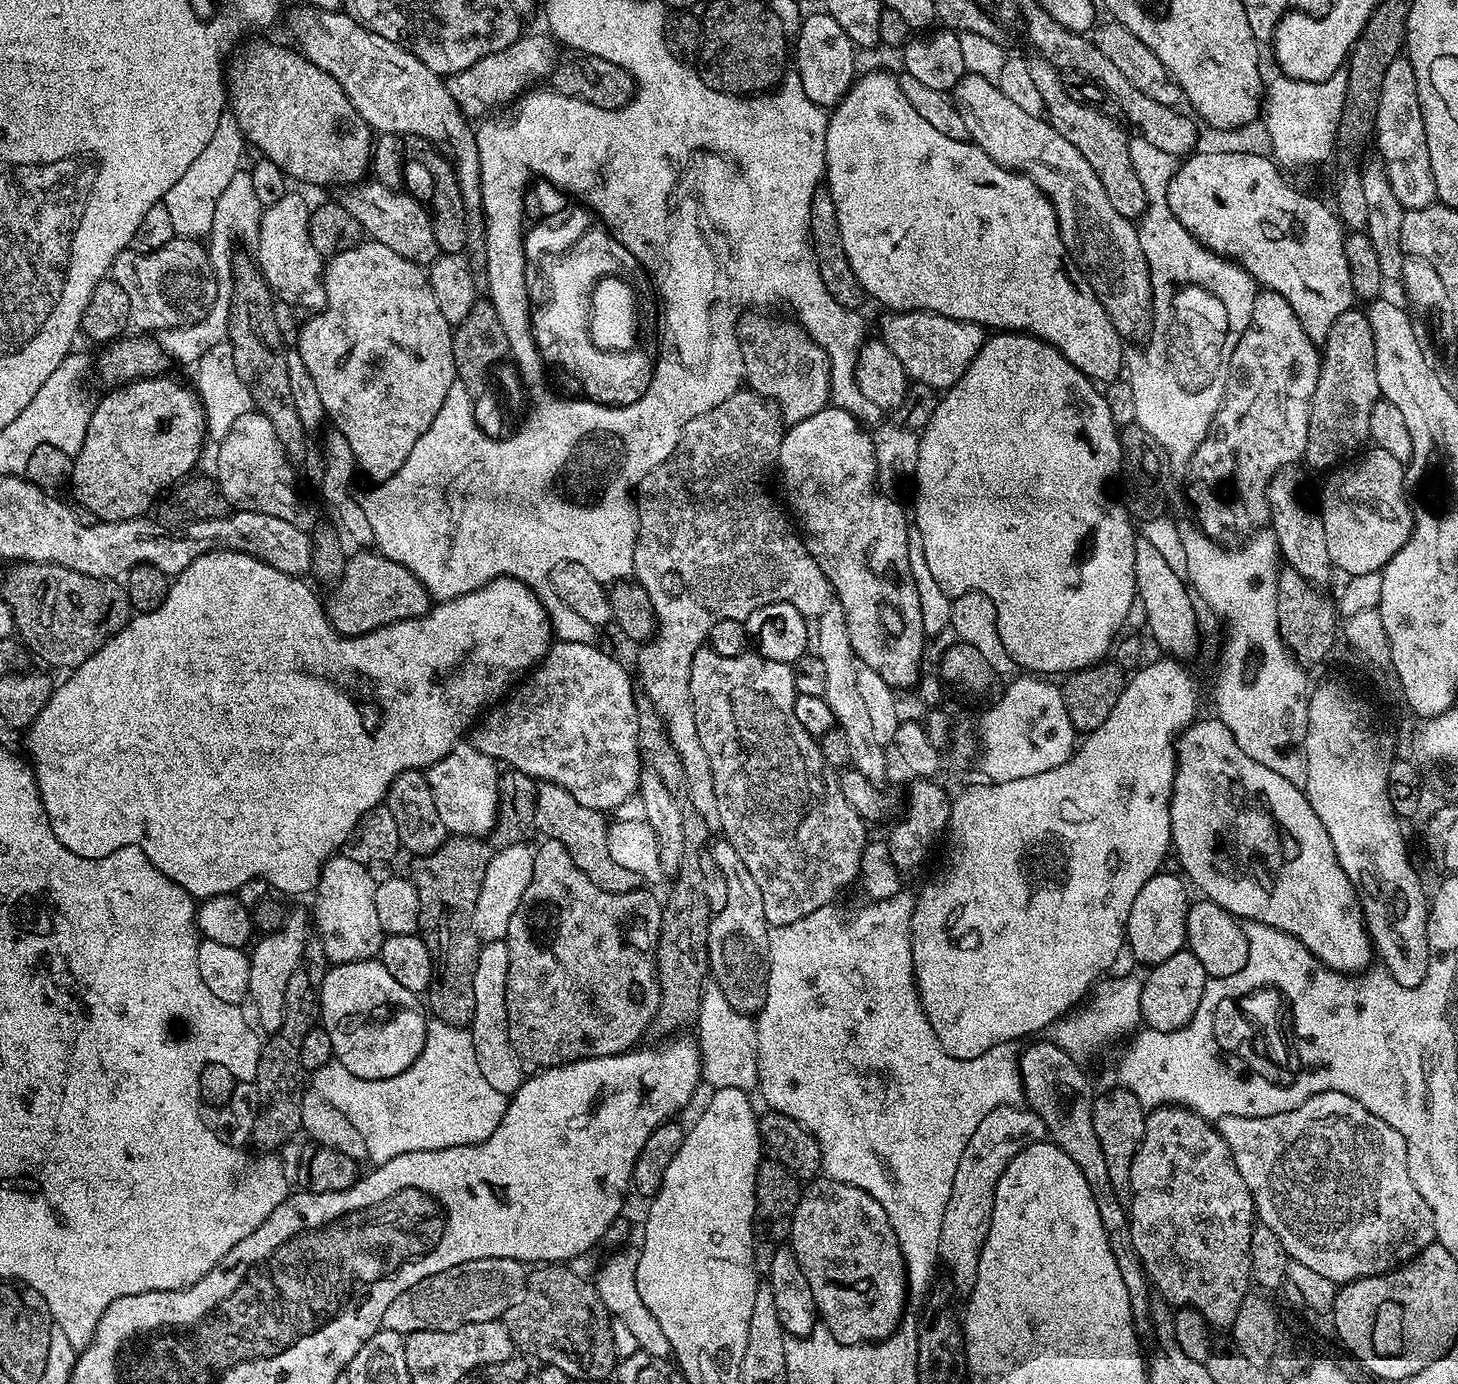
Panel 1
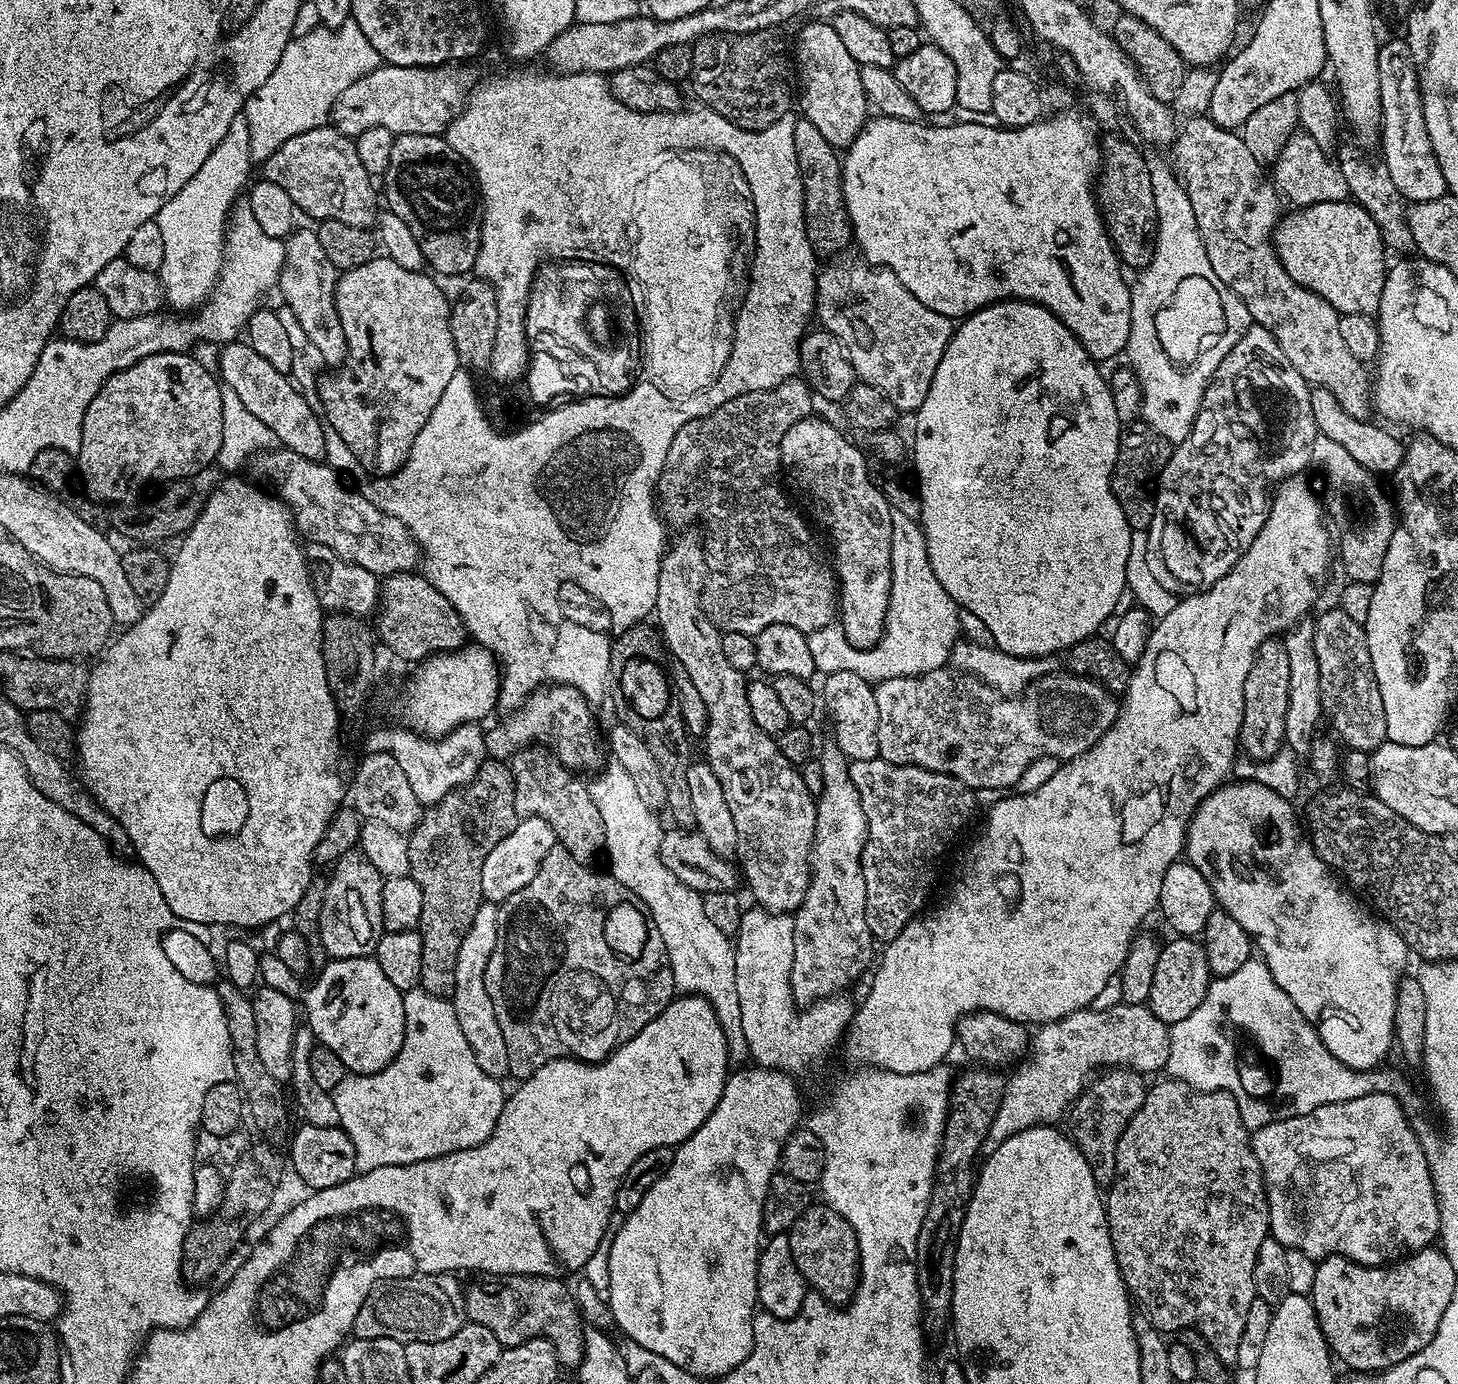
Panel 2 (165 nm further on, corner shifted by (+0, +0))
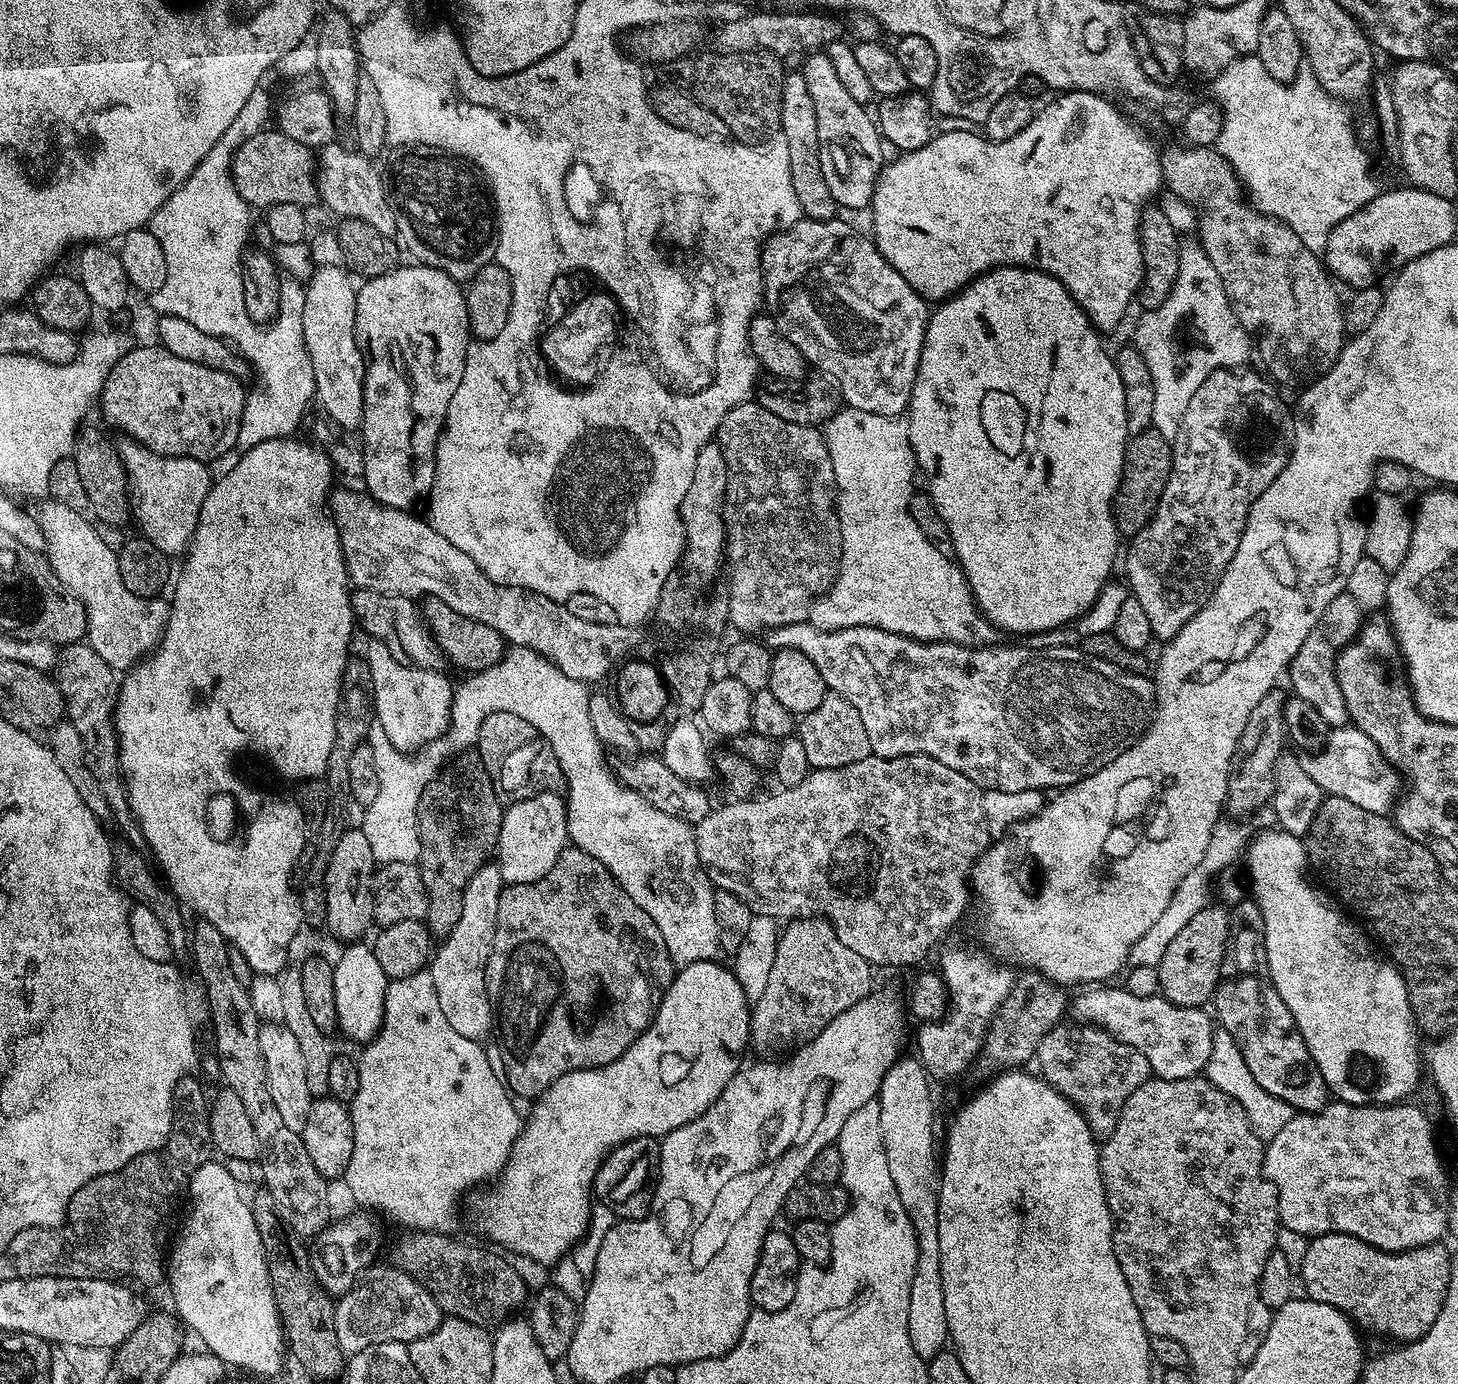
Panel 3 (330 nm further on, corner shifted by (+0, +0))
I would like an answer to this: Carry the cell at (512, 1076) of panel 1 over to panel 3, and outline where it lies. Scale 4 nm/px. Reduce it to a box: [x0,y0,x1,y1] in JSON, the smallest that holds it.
[430,862,506,1041]

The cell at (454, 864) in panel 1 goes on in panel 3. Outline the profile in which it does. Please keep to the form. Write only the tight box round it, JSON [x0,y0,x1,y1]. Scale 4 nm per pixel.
[417,754,504,938]

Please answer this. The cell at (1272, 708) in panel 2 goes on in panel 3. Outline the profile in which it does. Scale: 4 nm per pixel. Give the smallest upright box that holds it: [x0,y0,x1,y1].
[1226,690,1286,813]

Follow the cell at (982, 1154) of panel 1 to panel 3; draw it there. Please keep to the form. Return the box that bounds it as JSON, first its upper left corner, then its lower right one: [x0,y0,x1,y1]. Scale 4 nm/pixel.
[1070,986,1214,1080]

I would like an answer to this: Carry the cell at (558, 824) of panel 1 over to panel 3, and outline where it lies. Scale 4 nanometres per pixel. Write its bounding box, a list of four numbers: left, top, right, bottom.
[474,711,565,803]

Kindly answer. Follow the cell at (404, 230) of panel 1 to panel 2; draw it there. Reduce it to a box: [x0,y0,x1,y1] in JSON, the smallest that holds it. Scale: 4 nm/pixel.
[263,126,378,229]

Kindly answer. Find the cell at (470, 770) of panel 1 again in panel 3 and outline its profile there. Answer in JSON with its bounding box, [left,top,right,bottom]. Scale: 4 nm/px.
[362,639,454,754]

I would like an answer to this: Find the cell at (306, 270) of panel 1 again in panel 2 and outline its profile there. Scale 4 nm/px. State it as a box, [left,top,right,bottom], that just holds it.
[280,227,348,366]

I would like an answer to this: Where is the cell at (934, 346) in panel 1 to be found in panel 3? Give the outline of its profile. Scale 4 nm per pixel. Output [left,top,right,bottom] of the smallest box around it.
[760,218,930,417]

